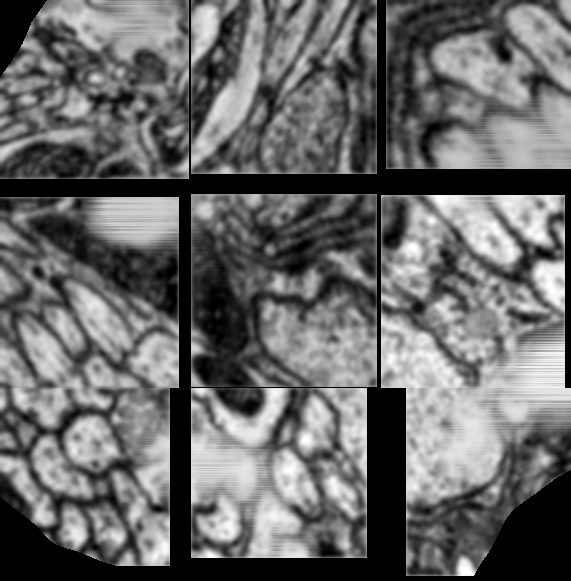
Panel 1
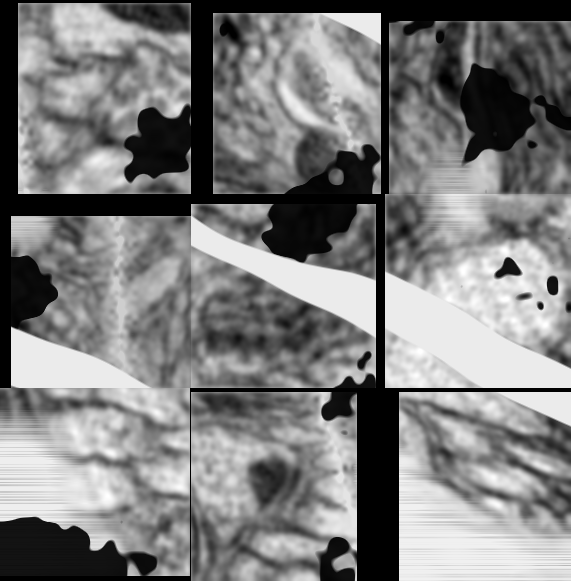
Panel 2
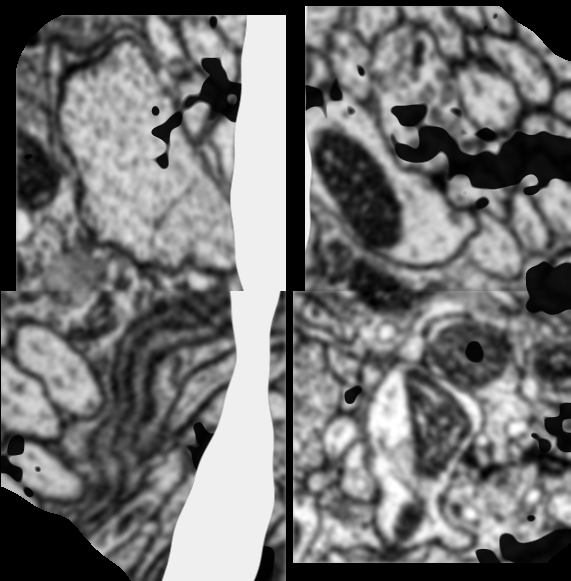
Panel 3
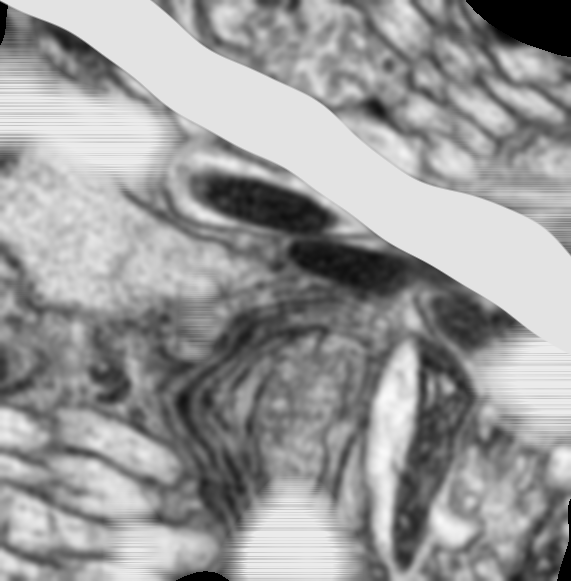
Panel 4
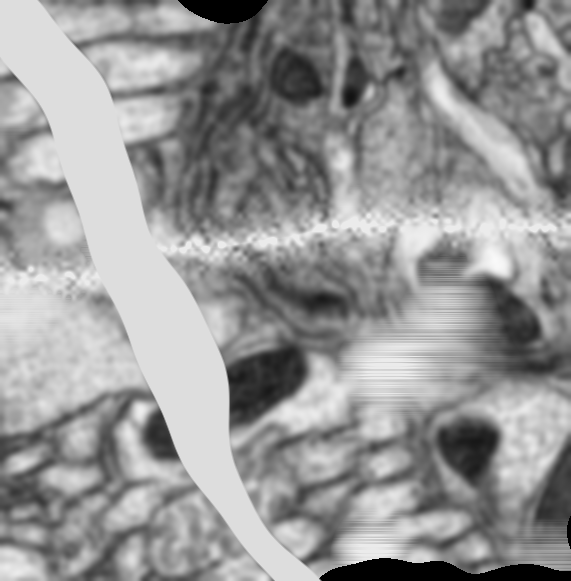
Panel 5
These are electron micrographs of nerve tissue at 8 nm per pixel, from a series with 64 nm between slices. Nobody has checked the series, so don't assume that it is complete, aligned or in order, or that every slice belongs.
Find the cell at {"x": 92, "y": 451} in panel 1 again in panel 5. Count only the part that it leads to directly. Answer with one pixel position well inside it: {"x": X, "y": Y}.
{"x": 292, "y": 541}

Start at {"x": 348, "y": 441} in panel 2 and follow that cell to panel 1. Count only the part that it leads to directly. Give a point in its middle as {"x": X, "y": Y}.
{"x": 104, "y": 326}

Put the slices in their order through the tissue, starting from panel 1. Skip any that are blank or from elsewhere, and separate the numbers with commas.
1, 4, 3, 2, 5

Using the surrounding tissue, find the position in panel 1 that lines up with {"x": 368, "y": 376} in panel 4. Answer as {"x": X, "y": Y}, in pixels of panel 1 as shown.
{"x": 235, "y": 148}

